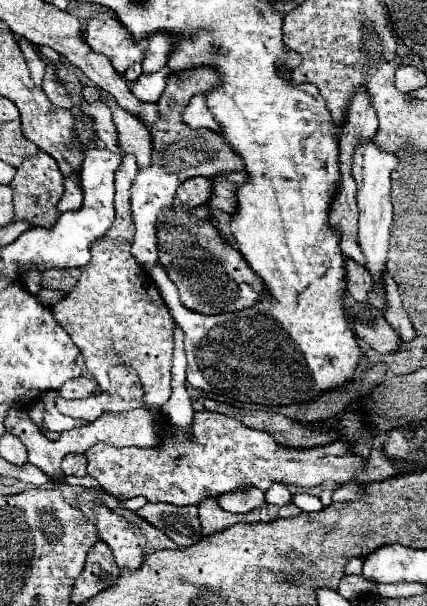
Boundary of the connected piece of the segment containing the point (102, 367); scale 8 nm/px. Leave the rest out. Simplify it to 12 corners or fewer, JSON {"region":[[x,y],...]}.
{"region":[[81,99],[121,157],[113,227],[51,307],[102,391],[129,365],[147,409],[171,397],[173,329],[131,257],[135,157],[111,109]]}

